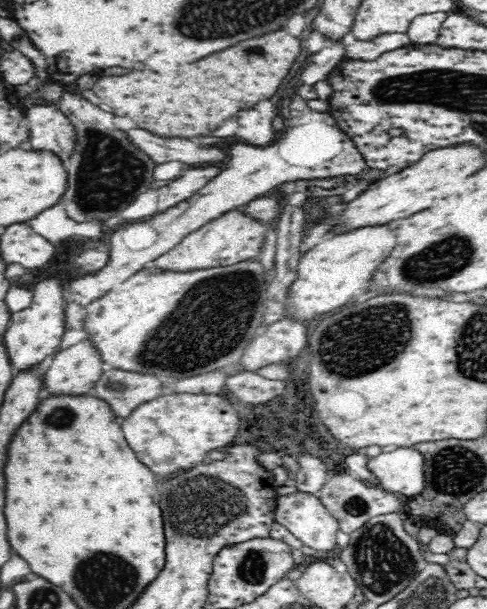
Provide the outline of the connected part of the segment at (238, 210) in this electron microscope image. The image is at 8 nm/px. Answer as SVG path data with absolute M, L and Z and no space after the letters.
M240 205L187 234L180 245L172 248L168 254L156 258L152 265L164 270L187 271L188 269L226 266L256 257L266 244L267 232L271 228L270 223L258 221L244 209L244 205Z

